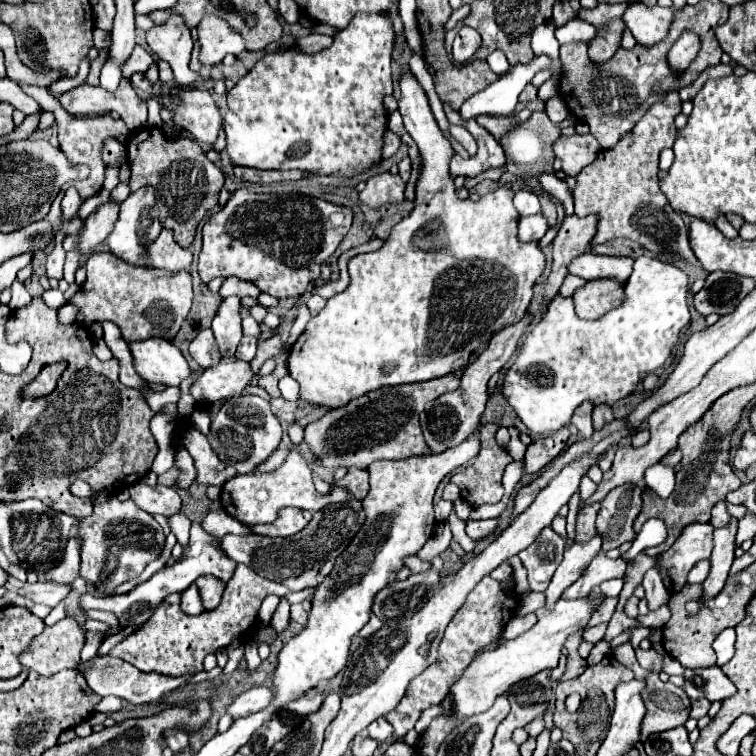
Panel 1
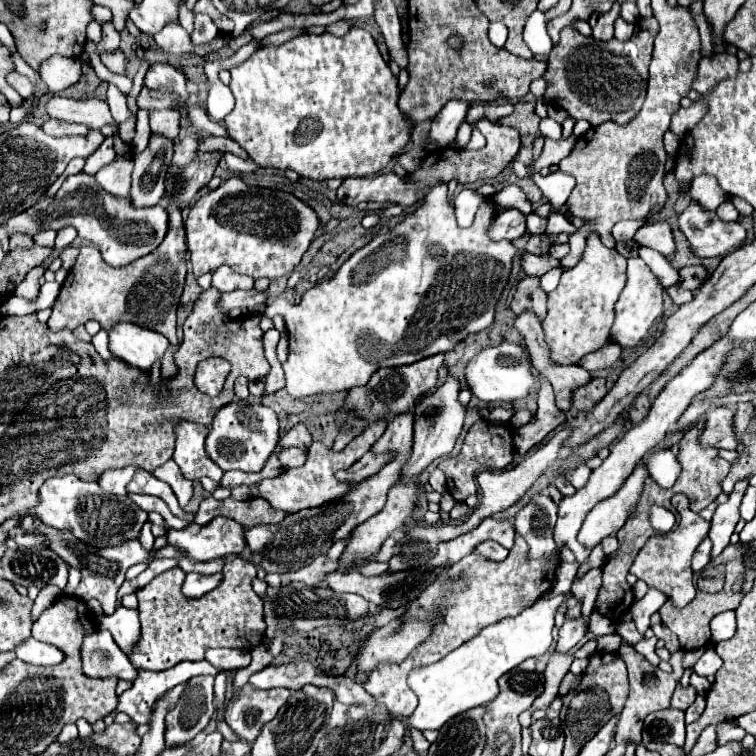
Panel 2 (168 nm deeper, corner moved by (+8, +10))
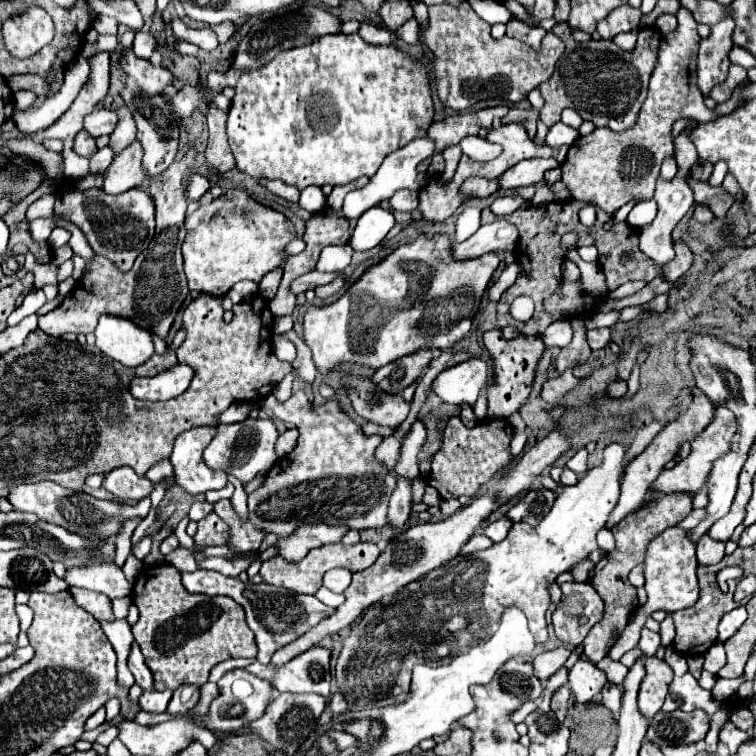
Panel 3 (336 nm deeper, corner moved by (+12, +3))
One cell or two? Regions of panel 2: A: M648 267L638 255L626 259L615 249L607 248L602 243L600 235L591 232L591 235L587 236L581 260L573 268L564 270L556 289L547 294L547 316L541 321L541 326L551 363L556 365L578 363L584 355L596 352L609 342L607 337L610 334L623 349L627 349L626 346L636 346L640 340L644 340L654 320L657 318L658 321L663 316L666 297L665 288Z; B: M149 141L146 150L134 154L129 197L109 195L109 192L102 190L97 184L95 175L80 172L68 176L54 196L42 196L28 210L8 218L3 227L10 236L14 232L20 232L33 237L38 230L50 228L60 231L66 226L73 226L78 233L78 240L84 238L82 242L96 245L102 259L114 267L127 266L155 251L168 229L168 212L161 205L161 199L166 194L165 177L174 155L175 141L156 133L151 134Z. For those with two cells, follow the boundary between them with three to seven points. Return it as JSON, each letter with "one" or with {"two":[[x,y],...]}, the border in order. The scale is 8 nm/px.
{"A":{"two":[[627,259],[625,284],[614,305],[614,318],[610,327],[610,333]]},"B":{"two":[[129,197],[131,203],[136,207],[146,207],[158,202],[160,203]]}}

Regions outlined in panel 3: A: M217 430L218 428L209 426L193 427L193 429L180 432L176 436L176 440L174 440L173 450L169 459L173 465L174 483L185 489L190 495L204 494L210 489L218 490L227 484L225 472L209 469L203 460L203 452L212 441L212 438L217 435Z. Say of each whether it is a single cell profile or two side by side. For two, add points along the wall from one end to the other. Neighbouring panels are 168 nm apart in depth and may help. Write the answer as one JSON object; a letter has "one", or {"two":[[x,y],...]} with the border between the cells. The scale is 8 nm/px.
{"A":"one"}

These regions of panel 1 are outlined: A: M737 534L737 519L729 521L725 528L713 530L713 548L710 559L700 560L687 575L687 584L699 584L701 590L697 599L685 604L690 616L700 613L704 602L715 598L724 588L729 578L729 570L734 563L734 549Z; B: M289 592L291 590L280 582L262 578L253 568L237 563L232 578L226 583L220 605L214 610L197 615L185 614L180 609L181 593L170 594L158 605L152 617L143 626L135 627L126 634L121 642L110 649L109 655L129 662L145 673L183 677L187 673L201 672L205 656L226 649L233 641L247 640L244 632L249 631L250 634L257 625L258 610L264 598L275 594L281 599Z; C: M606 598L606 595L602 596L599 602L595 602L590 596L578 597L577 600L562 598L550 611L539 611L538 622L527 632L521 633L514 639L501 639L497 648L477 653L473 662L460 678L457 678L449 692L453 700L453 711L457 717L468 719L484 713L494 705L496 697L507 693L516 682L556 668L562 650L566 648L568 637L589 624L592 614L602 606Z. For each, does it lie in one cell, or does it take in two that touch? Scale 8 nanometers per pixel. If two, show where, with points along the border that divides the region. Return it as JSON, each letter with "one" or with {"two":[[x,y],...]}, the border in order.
{"A":{"two":[[709,559],[710,567],[701,585]]},"B":"one","C":"one"}

